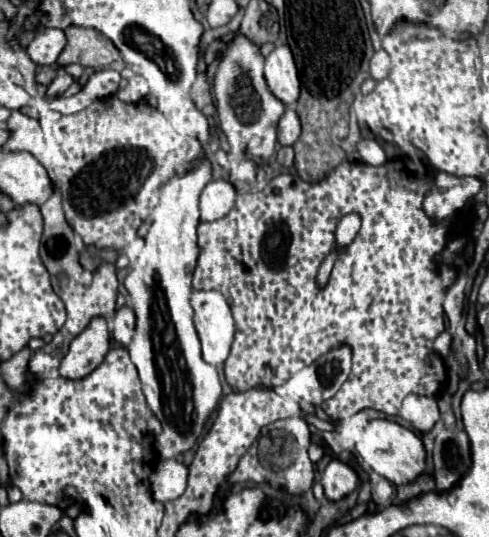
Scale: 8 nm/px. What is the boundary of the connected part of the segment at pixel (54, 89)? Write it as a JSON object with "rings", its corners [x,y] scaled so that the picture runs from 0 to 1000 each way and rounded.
{"rings":[[[127,134],[110,145],[110,153],[98,160],[98,179],[123,179],[143,156],[151,153],[151,145],[139,134]]]}

